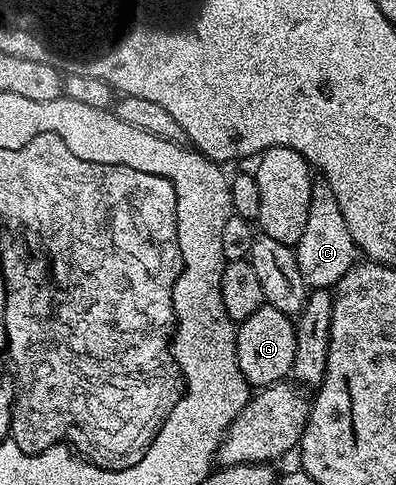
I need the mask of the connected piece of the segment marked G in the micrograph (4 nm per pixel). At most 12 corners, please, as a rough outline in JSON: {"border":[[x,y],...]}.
{"border":[[264,304],[238,323],[237,368],[248,387],[295,369],[296,323]]}

